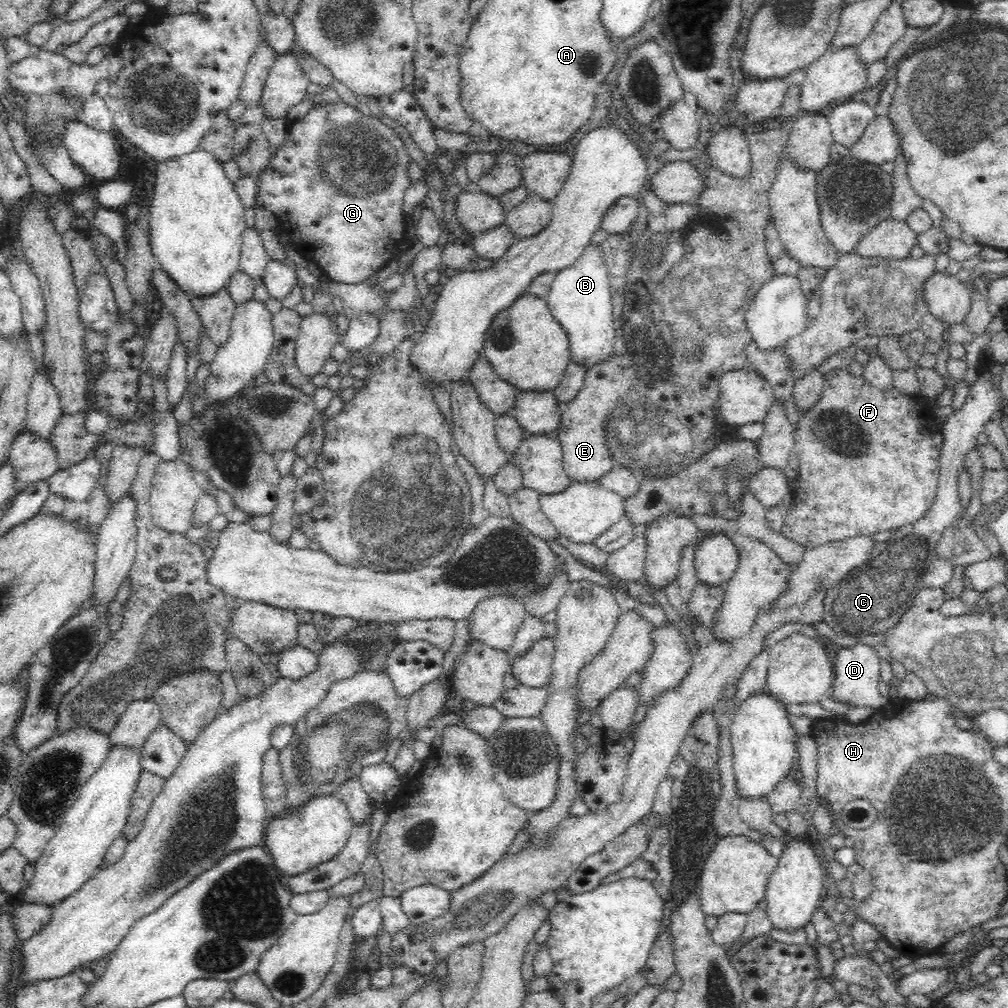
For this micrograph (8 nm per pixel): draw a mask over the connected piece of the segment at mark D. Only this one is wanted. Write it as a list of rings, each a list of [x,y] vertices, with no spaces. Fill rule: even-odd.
[[[859,640],[851,647],[843,647],[833,659],[834,680],[830,695],[834,699],[850,703],[850,705],[870,706],[874,710],[886,705],[890,700],[880,693],[880,672],[882,672],[882,658],[873,646]]]

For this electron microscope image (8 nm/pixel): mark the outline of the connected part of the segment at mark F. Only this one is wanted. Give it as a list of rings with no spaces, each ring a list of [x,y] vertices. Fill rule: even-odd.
[[[846,368],[832,370],[826,374],[826,377],[826,386],[824,387],[822,397],[811,408],[804,410],[795,424],[793,440],[795,441],[794,450],[799,459],[799,467],[798,473],[794,477],[798,480],[799,487],[794,490],[793,507],[788,511],[783,527],[780,530],[786,538],[791,538],[791,540],[802,544],[807,549],[816,549],[824,544],[858,535],[874,535],[883,530],[898,529],[906,524],[916,522],[924,516],[924,513],[934,502],[940,476],[939,458],[941,457],[941,451],[936,449],[934,443],[932,443],[930,436],[933,433],[928,430],[930,422],[928,422],[928,416],[926,416],[926,412],[930,408],[926,408],[924,400],[918,402],[914,398],[904,396],[904,393],[901,393],[895,387],[888,391],[877,389],[870,385],[863,376],[854,378]]]

